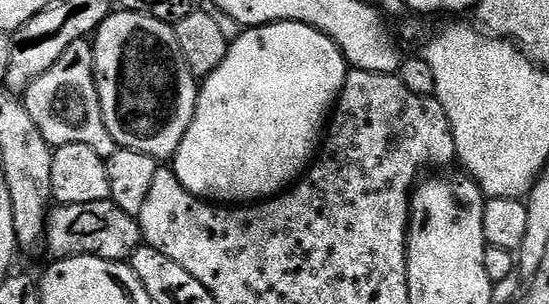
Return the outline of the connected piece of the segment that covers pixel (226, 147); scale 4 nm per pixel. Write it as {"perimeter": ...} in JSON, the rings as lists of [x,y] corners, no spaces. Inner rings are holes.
{"perimeter":[[[275,21],[271,25],[244,28],[239,38],[228,44],[227,54],[221,67],[217,67],[217,71],[213,71],[202,82],[193,123],[189,123],[189,131],[185,131],[185,139],[181,139],[181,147],[173,158],[173,168],[177,179],[193,196],[204,198],[212,203],[258,203],[284,192],[288,186],[299,180],[316,156],[321,145],[321,138],[325,133],[325,122],[328,120],[329,111],[335,108],[348,72],[347,60],[344,59],[343,52],[337,47],[337,43],[333,43],[333,39],[329,39],[321,31],[305,23]]]}

